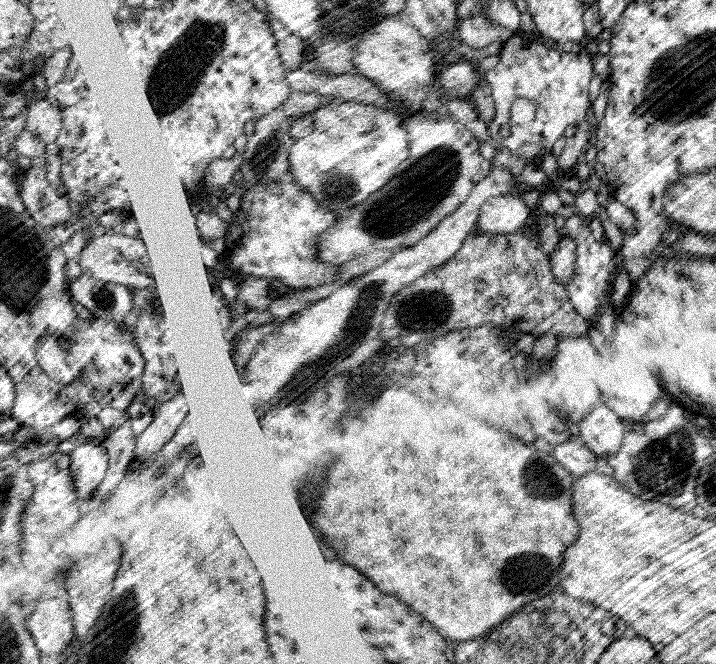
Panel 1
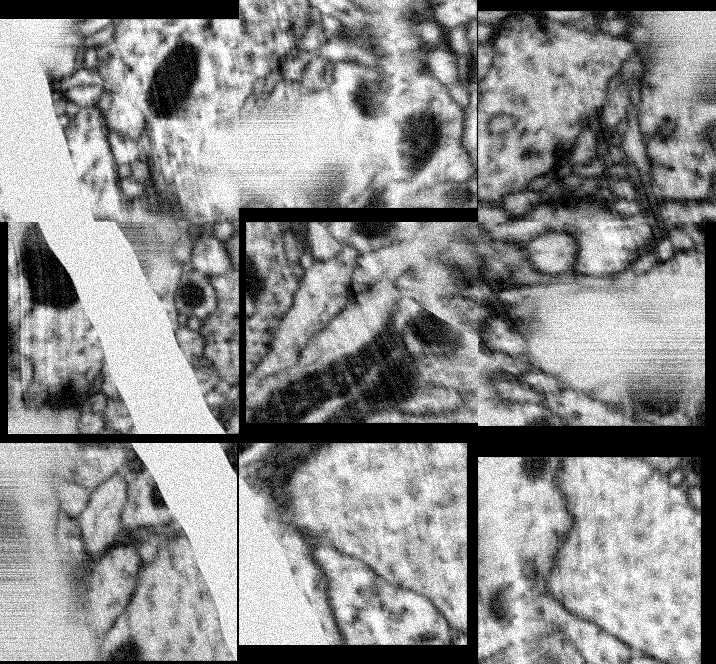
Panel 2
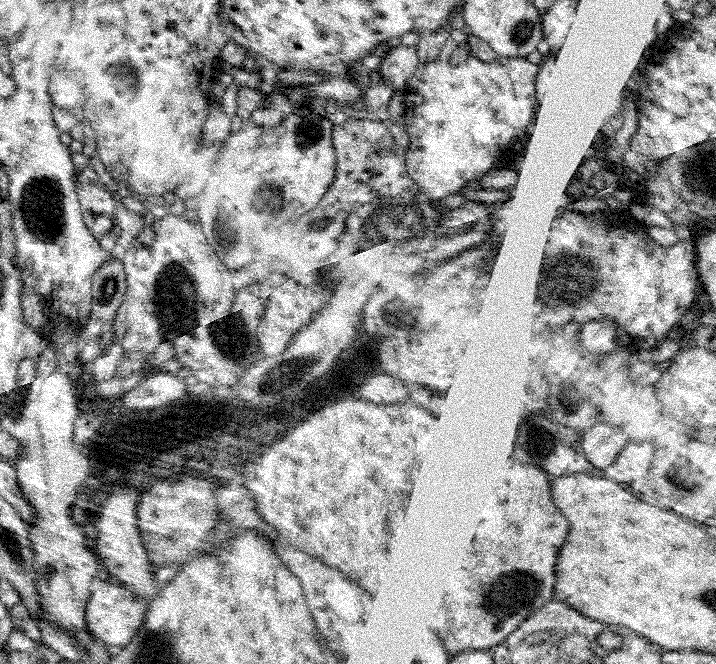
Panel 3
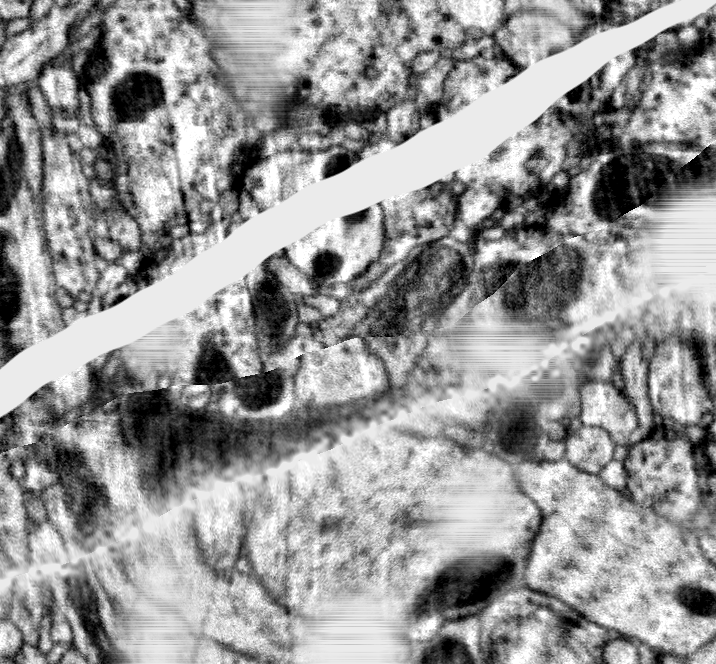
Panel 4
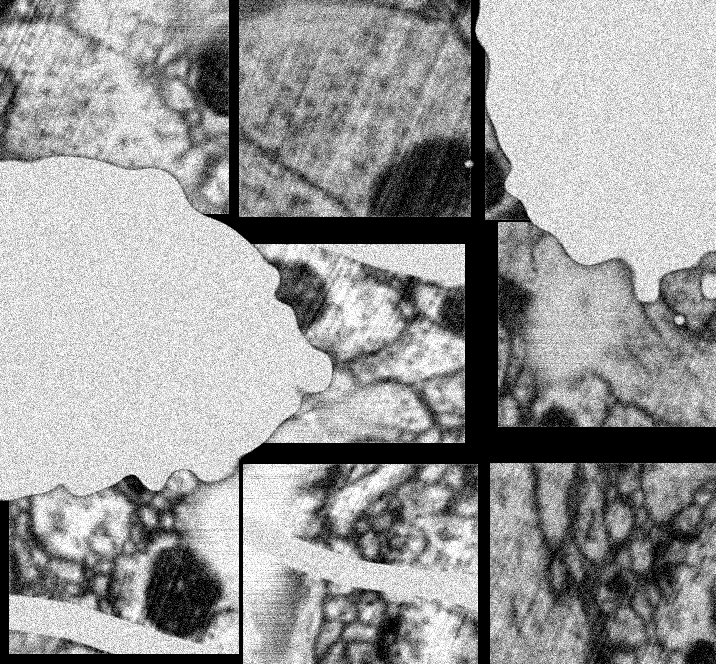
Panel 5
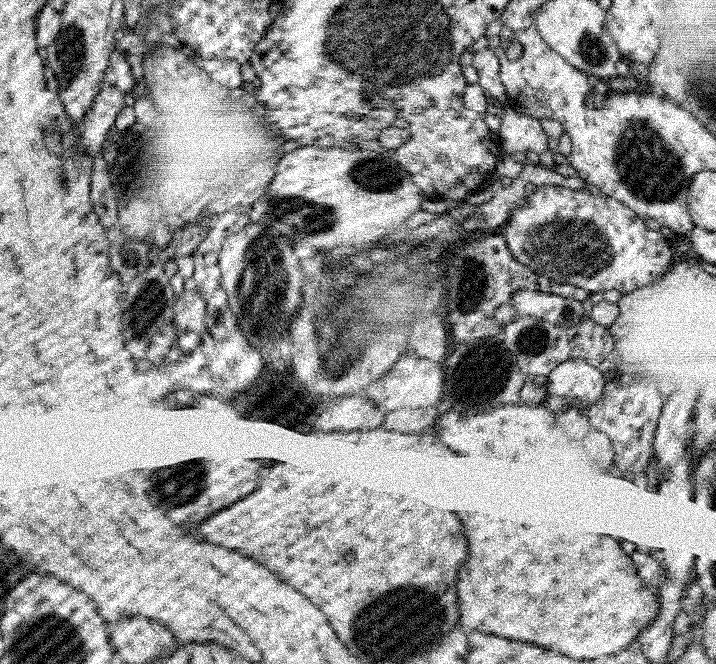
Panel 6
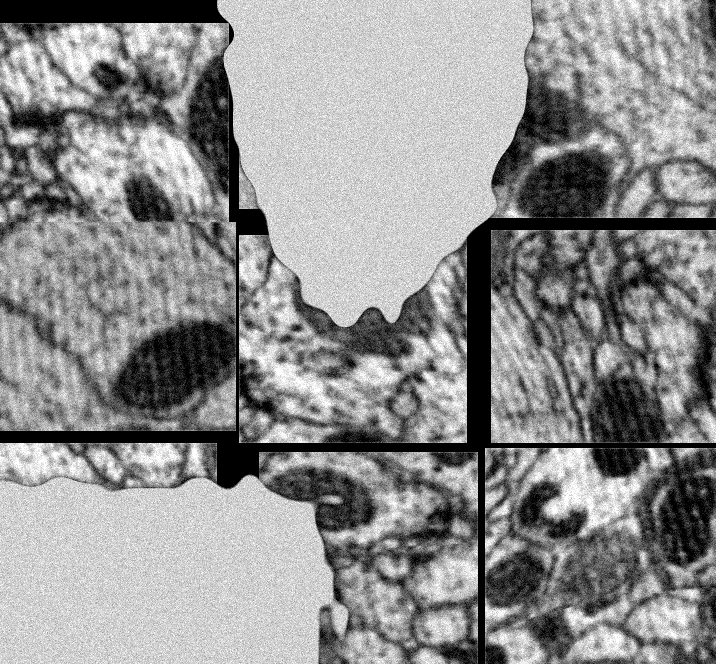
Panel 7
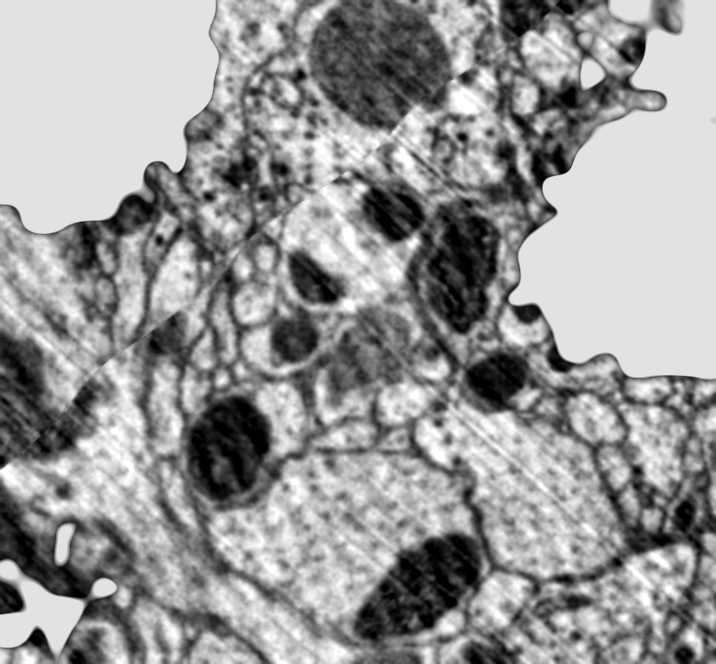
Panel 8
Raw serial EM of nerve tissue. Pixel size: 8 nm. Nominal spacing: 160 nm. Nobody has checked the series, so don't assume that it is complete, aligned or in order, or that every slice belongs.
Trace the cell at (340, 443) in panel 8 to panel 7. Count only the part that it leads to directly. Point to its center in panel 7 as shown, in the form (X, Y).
(605, 643)

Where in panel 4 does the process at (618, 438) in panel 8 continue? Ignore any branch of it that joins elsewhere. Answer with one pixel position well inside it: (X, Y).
(602, 405)

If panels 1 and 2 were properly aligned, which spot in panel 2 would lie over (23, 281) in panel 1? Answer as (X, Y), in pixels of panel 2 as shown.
(53, 300)

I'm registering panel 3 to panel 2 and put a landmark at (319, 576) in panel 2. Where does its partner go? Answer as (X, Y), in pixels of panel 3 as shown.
(302, 582)

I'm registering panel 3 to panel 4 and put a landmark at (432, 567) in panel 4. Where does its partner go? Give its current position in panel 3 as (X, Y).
(461, 590)

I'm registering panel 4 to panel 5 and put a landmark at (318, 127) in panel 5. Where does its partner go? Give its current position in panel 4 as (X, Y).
(354, 566)

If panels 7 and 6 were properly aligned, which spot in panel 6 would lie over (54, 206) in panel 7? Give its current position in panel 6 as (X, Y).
(564, 190)

